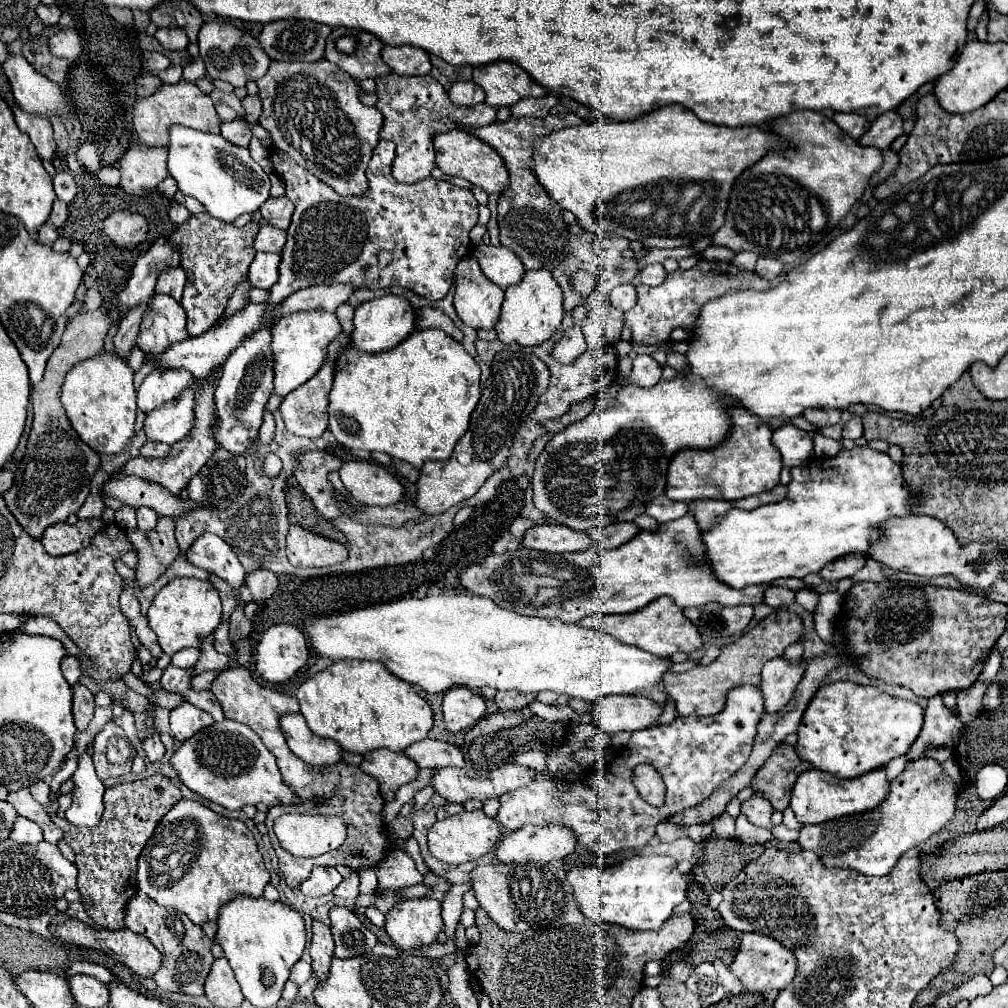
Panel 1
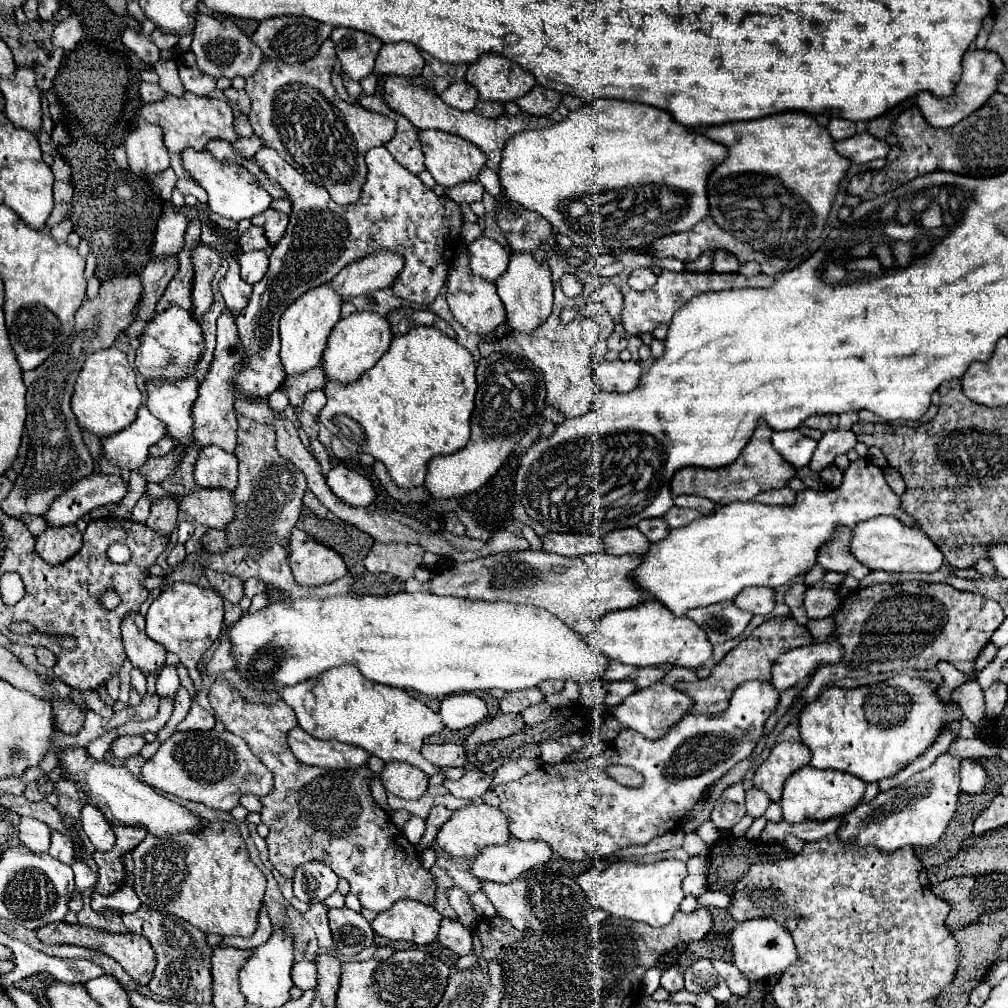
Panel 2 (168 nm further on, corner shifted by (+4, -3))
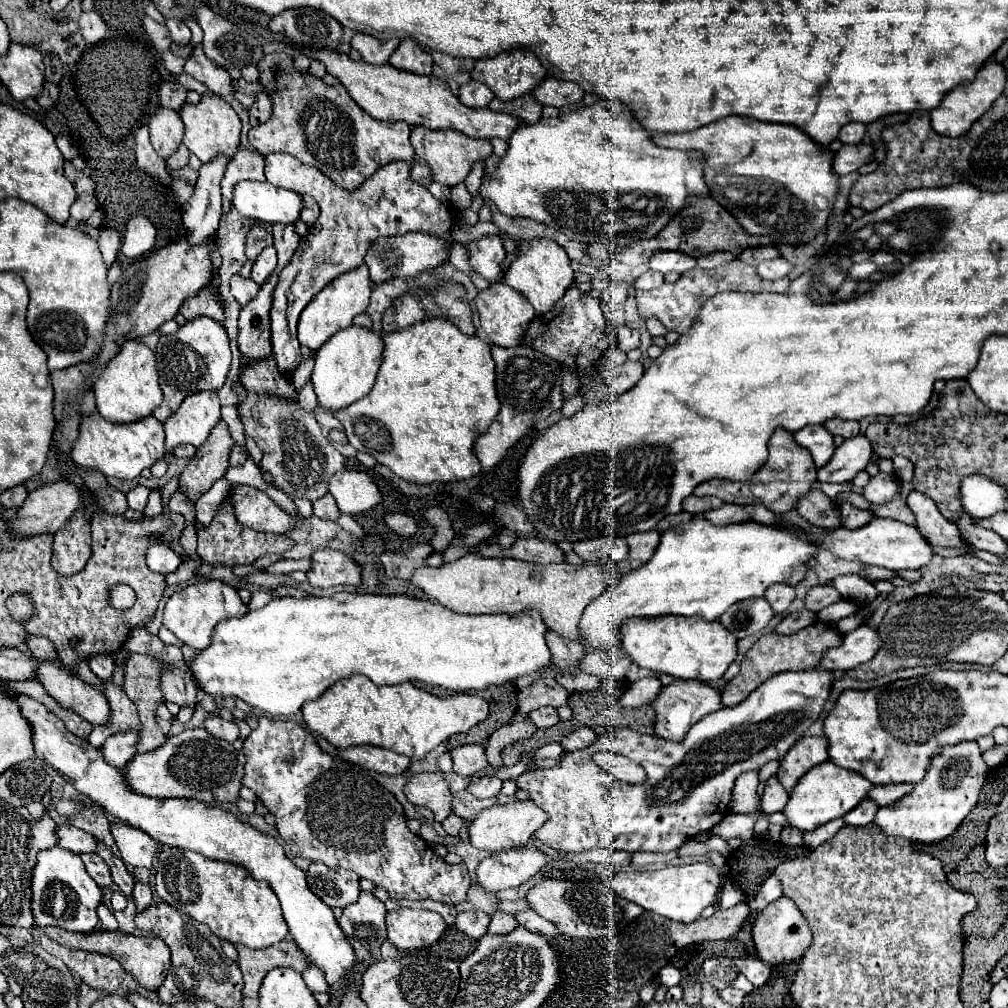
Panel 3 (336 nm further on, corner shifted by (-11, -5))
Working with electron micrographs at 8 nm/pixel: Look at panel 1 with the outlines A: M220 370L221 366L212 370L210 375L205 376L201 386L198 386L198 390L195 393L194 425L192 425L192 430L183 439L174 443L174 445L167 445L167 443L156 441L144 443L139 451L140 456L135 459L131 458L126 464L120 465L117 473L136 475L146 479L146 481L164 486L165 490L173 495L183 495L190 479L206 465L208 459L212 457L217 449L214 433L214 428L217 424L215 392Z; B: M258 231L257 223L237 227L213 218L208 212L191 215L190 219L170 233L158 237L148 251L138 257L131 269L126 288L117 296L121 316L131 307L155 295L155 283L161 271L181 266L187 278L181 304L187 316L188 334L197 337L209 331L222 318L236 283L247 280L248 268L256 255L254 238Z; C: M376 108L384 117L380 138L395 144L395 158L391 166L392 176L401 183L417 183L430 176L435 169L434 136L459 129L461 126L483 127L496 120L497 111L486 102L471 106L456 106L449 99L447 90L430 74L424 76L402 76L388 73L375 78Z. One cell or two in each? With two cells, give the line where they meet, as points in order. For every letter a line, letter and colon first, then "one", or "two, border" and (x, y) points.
A: two, border (171, 445), (164, 456), (140, 456)
B: two, border (166, 235), (180, 252), (180, 265)
C: one

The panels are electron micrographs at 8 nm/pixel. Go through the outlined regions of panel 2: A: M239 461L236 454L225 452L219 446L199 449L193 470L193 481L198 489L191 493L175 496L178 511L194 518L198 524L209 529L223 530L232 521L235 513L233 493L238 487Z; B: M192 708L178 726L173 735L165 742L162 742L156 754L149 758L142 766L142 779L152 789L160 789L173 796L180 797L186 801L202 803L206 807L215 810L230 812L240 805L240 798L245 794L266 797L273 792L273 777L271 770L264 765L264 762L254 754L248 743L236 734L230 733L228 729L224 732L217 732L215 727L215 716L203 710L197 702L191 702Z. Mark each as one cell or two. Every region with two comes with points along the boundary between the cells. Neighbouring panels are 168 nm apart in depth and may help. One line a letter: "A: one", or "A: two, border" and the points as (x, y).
A: two, border (198, 488), (225, 488), (232, 493)
B: two, border (213, 729), (194, 730), (176, 731)

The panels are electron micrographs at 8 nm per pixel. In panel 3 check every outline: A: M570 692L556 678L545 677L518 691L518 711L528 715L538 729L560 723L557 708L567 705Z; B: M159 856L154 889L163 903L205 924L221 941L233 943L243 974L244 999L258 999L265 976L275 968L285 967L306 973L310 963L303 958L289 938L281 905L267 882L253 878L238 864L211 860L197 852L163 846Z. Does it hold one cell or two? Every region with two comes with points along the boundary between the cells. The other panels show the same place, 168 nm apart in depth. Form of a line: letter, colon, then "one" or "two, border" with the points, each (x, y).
A: two, border (556, 709), (545, 705), (536, 707), (528, 715)
B: two, border (288, 938), (283, 938), (271, 945), (260, 948), (248, 947), (241, 943), (233, 944)

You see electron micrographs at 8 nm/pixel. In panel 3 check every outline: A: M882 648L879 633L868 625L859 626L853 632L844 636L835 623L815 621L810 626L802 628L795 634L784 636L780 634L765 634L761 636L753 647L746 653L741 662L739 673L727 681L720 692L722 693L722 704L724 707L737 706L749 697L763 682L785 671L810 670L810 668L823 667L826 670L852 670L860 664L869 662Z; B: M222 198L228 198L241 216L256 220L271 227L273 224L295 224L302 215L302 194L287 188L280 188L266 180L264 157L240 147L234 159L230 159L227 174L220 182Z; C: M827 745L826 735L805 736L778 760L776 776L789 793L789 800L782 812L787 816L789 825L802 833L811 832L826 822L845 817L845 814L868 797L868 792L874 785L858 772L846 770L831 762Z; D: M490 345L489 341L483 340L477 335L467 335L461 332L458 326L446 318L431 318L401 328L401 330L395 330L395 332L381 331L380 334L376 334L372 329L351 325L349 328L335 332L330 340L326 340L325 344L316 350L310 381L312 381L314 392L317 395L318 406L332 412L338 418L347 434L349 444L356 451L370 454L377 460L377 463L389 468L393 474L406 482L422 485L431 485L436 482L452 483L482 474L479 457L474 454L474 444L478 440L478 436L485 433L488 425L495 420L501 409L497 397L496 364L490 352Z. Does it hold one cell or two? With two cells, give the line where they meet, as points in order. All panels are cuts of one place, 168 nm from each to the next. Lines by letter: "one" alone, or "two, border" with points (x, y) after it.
A: two, border (844, 636), (840, 644), (830, 647), (823, 654), (817, 664), (818, 666)
B: two, border (265, 180), (242, 179), (233, 187), (230, 200)
C: two, border (828, 760), (811, 767), (797, 781), (789, 793)
D: two, border (380, 334), (379, 337), (383, 345), (382, 358), (371, 389), (353, 403), (332, 412)

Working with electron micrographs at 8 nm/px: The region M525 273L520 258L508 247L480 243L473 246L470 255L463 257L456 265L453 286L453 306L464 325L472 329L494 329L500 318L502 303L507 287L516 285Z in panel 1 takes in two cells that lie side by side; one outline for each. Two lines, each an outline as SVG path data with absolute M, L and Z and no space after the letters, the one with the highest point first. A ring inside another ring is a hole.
M476 244L470 255L476 259L484 276L503 290L523 279L523 263L514 251L508 250L508 247L503 247L502 244Z
M473 256L463 257L456 265L453 286L456 287L453 295L453 306L462 319L464 325L472 329L494 329L500 318L502 303L505 298L505 290L498 287L482 273L478 262Z

